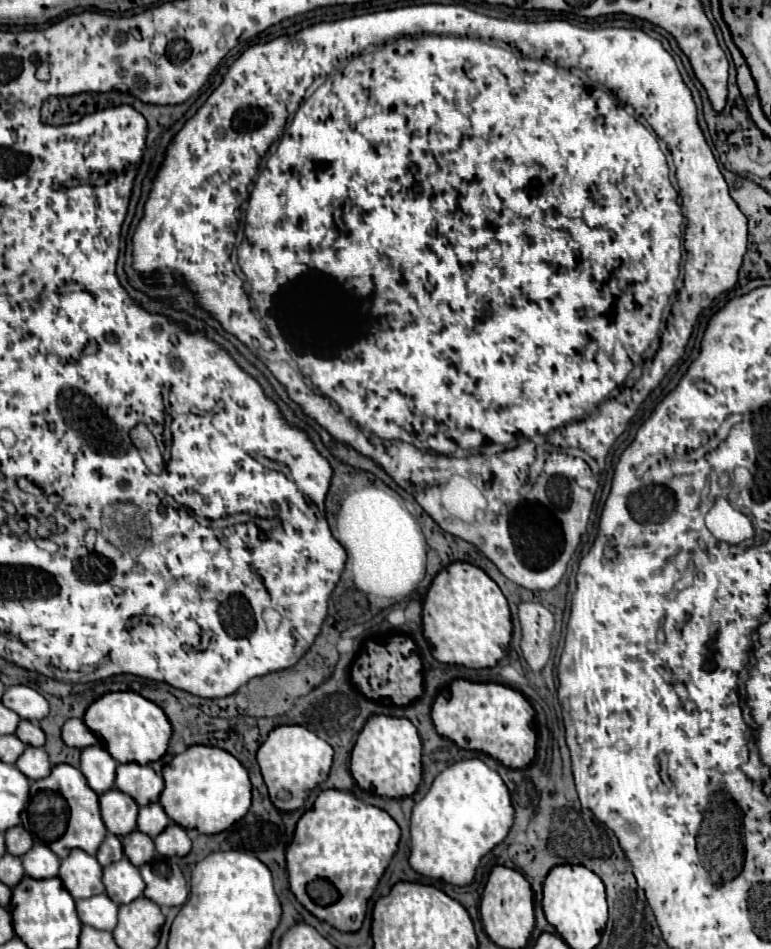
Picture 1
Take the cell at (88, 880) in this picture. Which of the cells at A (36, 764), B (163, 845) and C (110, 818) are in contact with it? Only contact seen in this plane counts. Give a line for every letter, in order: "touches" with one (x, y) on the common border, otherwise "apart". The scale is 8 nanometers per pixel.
A: apart
B: apart
C: apart

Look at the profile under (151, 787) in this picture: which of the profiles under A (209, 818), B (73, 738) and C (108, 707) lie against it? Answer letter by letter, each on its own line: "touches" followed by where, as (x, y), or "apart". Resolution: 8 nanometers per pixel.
A: touches (163, 786)
B: apart
C: touches (134, 761)

